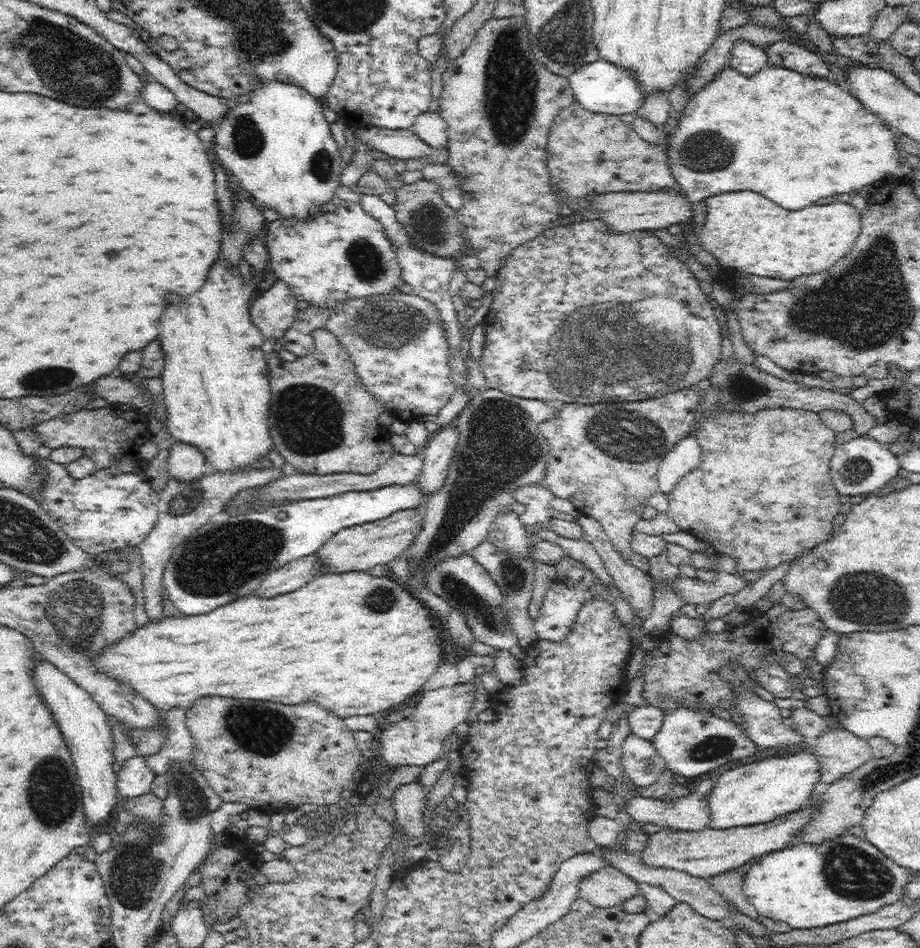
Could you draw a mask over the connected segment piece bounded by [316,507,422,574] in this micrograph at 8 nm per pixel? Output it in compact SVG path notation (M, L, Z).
M418 507L397 510L383 519L365 522L363 525L352 525L333 534L316 552L319 572L345 573L348 571L367 571L376 564L387 564L398 558L414 542L422 527L416 521Z

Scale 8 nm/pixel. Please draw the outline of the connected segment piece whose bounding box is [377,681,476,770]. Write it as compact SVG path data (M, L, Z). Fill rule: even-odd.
M473 681L424 692L416 708L411 711L411 716L401 722L382 724L382 750L378 755L380 760L377 760L380 770L406 764L425 767L434 760L440 760L444 756L444 740L458 724L466 721L470 710L474 708L474 702L476 696Z

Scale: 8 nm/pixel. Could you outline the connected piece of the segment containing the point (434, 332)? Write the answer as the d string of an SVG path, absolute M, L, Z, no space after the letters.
M394 292L348 298L339 310L310 305L296 311L292 326L280 340L283 350L306 356L313 349L312 332L325 328L348 351L366 392L399 420L413 422L428 414L437 415L450 402L457 386L450 376L449 346L439 310L432 302L417 294Z

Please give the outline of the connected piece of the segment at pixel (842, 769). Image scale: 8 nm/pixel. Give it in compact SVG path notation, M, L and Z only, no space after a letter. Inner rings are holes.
M840 725L820 734L813 750L820 761L820 787L842 779L873 758L868 740Z

